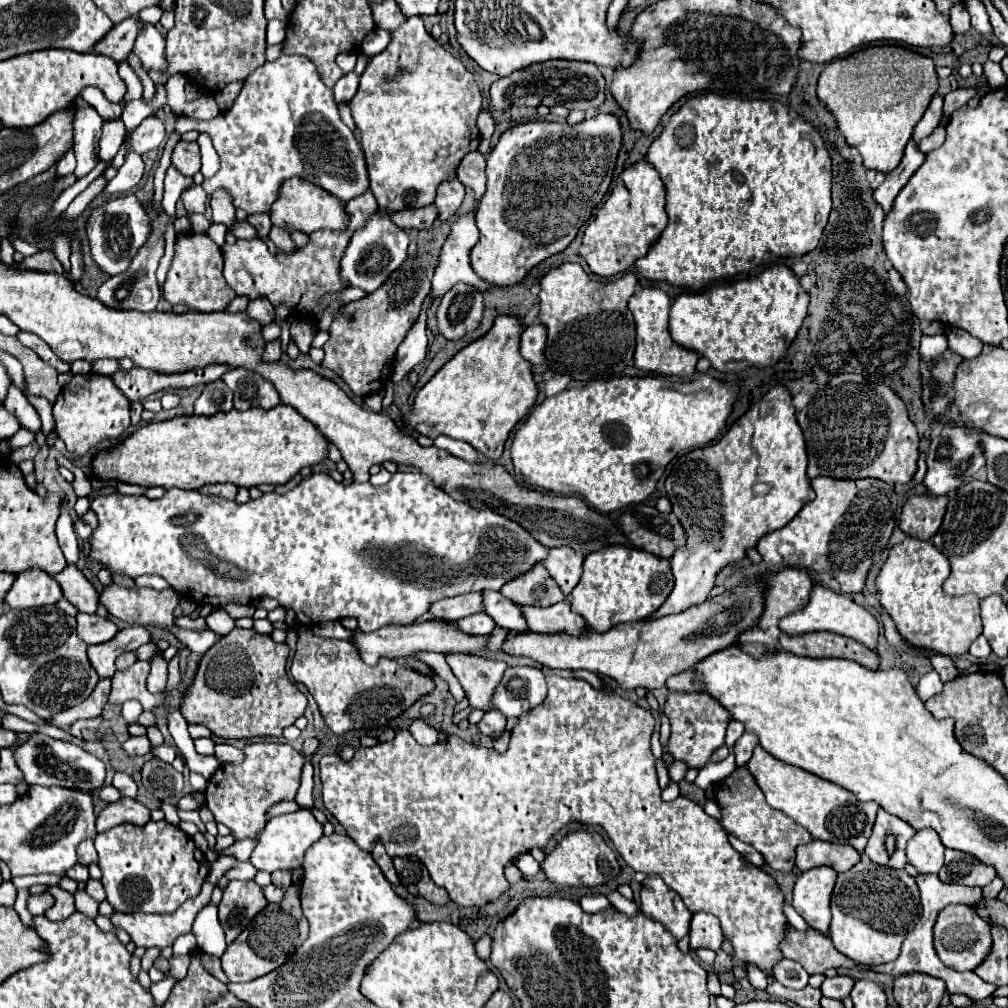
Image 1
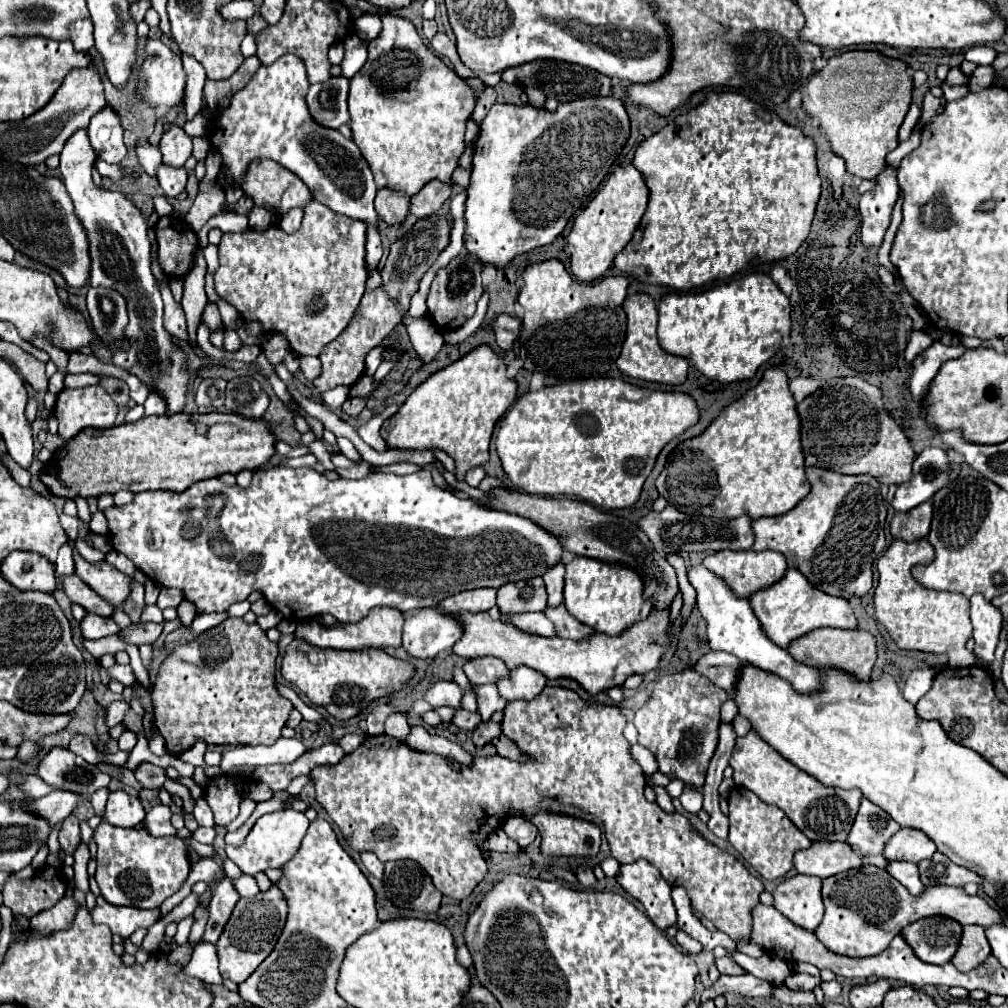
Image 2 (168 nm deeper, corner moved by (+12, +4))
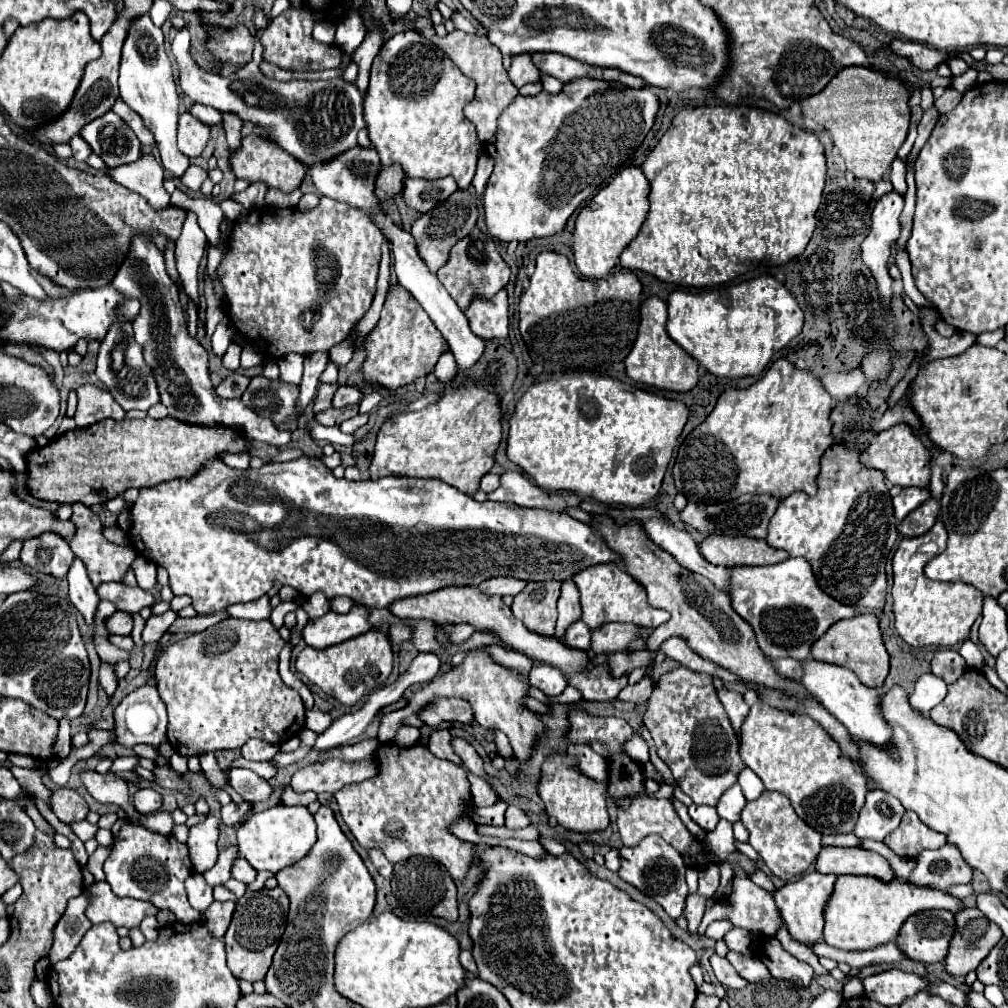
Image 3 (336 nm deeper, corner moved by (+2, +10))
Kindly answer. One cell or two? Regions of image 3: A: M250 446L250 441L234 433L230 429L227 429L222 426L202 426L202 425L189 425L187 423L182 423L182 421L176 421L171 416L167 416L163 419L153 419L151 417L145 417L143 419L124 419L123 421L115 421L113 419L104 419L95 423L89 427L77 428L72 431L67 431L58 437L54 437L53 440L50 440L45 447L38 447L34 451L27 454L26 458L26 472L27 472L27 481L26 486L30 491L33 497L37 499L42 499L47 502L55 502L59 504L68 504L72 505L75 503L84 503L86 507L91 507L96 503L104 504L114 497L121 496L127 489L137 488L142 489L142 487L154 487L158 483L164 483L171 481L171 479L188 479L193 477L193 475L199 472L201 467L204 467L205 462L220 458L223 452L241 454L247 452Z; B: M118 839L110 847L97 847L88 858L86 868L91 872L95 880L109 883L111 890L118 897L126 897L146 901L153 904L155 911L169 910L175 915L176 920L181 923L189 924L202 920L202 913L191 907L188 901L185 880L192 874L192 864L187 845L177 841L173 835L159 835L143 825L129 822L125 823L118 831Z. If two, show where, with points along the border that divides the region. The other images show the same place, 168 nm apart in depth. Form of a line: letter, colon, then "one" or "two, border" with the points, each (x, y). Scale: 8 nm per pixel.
A: one
B: two, border (113, 844), (110, 854), (103, 863), (106, 879)

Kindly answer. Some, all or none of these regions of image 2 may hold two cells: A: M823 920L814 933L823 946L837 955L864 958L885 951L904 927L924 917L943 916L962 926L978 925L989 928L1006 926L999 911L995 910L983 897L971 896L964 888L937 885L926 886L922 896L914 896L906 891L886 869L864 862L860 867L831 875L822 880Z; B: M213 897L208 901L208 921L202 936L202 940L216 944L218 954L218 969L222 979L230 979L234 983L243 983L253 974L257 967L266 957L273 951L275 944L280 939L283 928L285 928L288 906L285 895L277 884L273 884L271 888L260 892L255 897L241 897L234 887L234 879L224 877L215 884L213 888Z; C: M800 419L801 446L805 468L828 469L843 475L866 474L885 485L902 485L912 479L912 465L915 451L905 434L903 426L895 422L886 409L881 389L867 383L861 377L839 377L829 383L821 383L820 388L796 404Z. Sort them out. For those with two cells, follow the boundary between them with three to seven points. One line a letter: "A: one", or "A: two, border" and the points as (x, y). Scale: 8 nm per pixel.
A: one
B: two, border (241, 897), (232, 909), (232, 913), (218, 936), (216, 943)
C: one

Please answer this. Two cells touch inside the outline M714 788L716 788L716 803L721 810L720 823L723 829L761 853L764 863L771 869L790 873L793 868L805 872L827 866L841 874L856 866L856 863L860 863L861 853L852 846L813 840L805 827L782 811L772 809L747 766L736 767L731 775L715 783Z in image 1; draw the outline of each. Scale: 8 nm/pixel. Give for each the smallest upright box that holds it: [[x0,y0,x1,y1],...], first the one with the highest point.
[[714,766,813,873],[796,840,861,874]]

